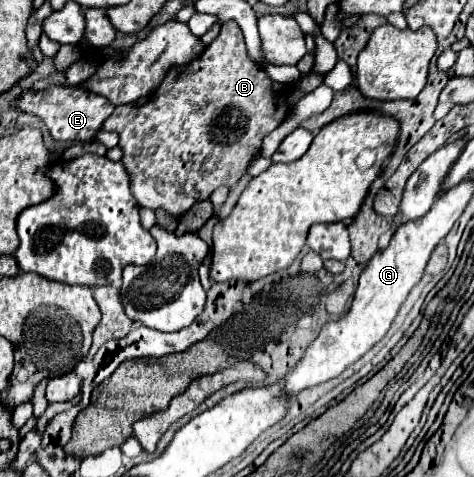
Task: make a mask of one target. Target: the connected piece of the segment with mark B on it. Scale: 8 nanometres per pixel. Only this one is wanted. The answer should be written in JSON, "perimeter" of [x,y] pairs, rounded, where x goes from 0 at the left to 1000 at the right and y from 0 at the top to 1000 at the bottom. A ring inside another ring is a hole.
{"perimeter":[[[487,42],[470,50],[466,71],[416,126],[390,138],[365,138],[306,218],[243,222],[238,239],[217,256],[217,273],[251,281],[259,348],[276,369],[276,403],[293,432],[319,440],[344,436],[365,457],[382,457],[407,428],[441,419],[454,394],[492,394],[517,365],[525,340],[546,323],[555,289],[614,235],[601,197],[589,197],[593,189],[597,180],[580,176],[521,117],[508,59]]]}

